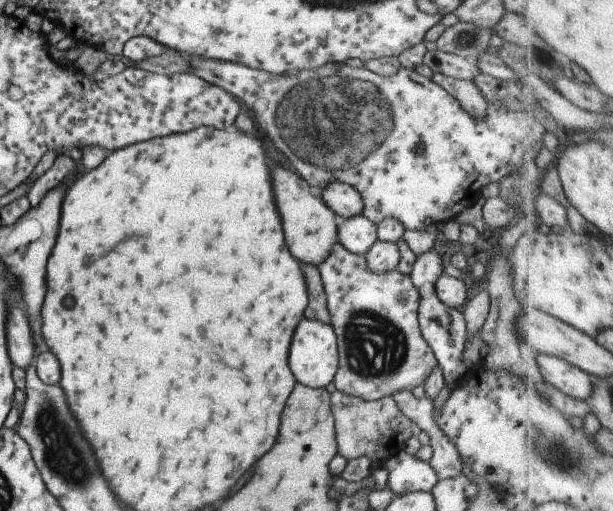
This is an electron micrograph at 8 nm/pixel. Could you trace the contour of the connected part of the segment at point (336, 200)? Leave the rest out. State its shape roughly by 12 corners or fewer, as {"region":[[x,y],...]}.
{"region":[[331,181],[320,195],[339,219],[362,214],[362,199],[348,184]]}

